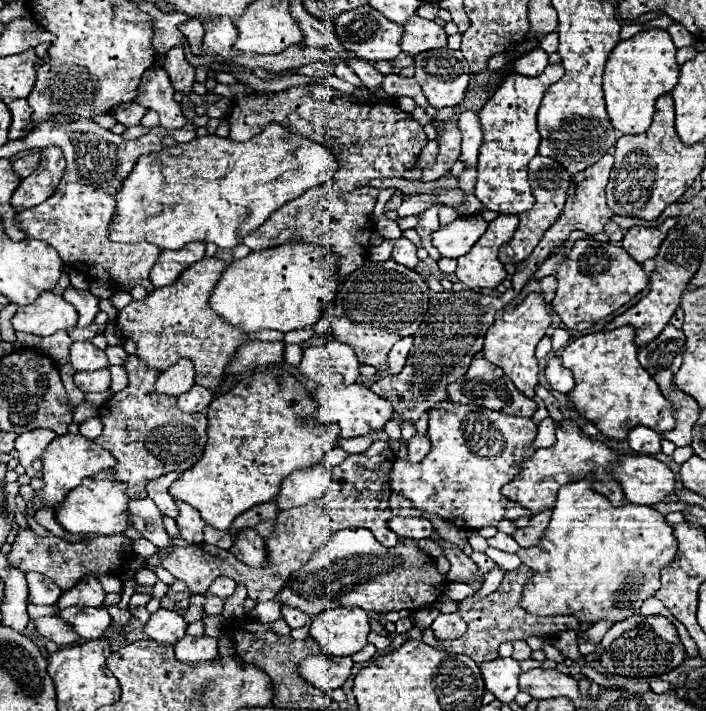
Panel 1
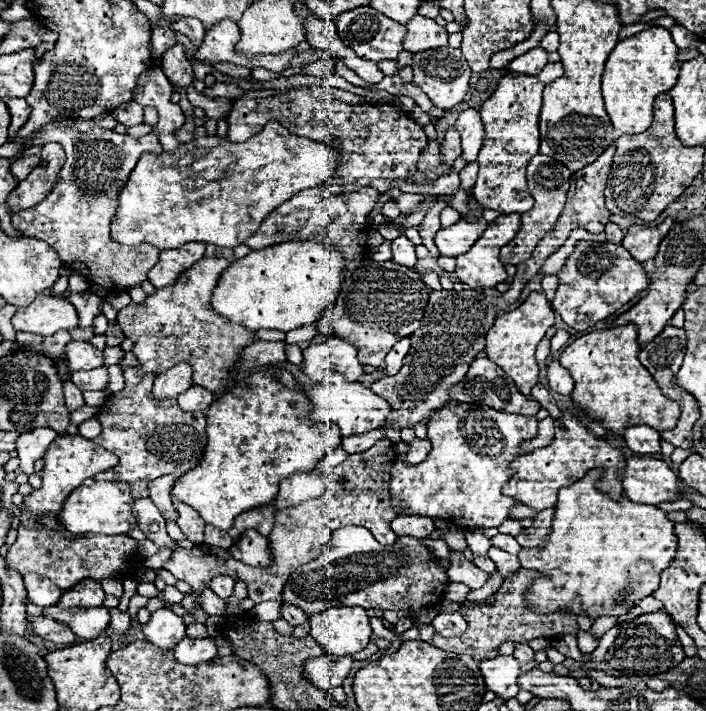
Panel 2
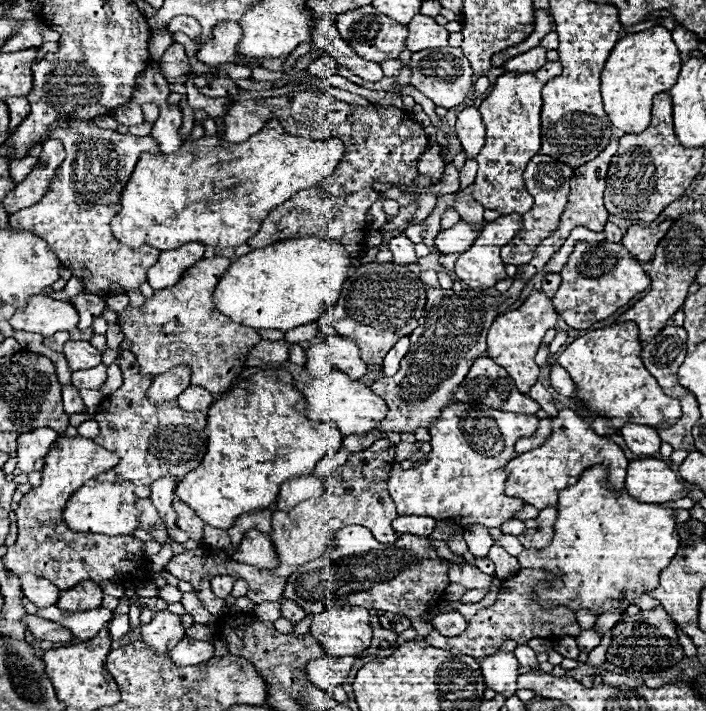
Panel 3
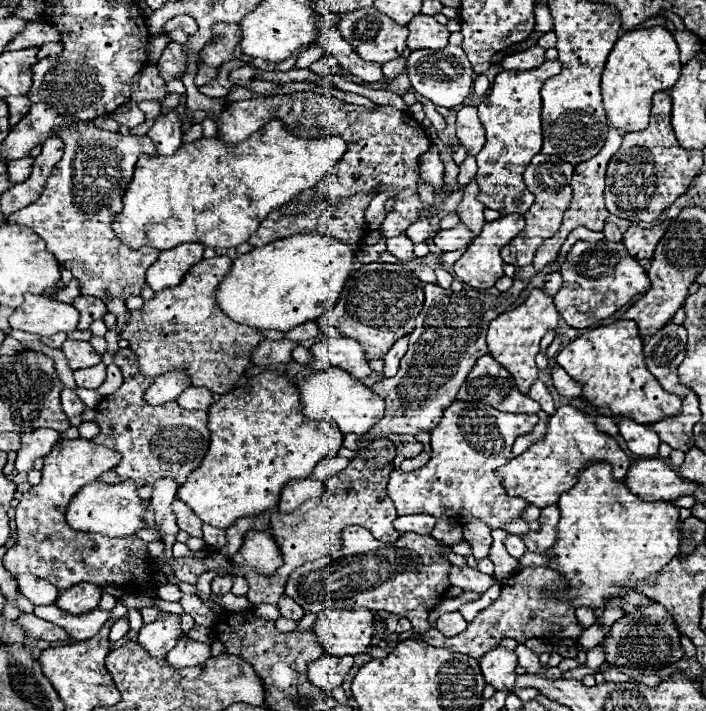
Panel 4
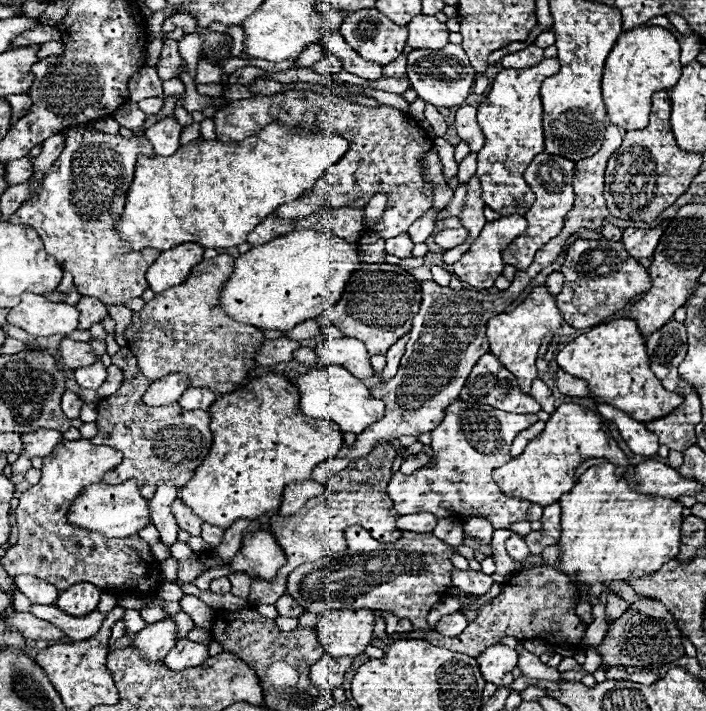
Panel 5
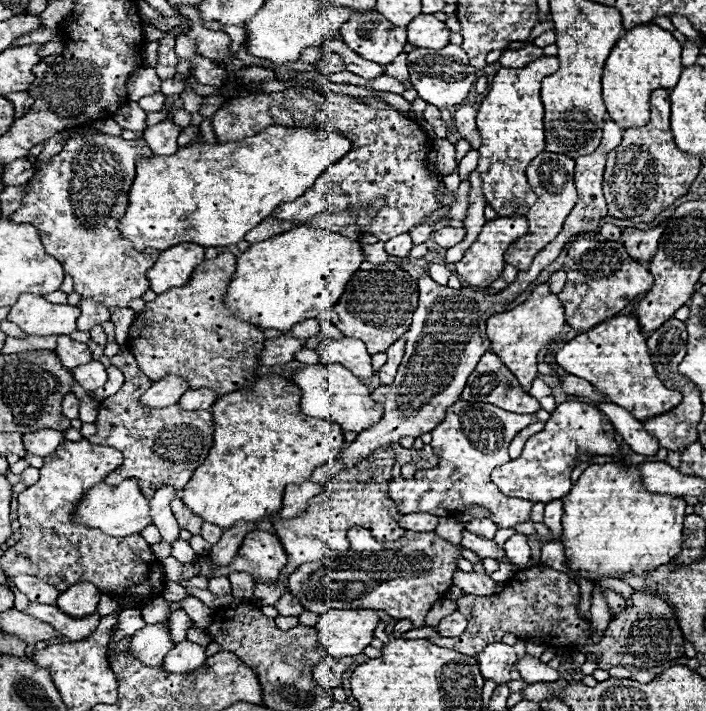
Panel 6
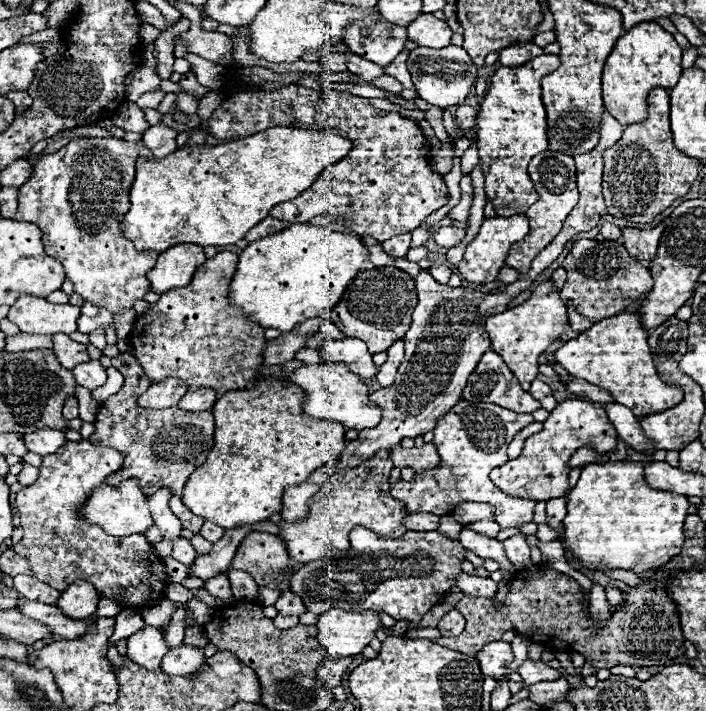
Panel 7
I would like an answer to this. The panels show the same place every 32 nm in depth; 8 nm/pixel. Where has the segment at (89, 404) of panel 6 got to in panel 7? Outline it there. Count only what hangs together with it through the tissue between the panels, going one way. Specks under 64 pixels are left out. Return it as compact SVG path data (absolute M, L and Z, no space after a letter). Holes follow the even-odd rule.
M77 385L75 397L79 404L79 418L83 422L94 422L97 416L97 409L99 410L100 403L94 400L91 392L84 387Z

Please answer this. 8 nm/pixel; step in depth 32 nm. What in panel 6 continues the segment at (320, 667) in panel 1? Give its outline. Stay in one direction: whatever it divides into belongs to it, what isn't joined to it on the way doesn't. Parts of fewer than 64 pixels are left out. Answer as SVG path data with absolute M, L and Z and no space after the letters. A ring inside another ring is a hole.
M327 655L322 662L314 668L314 682L318 682L324 688L338 688L342 684L342 674L352 664L353 657L332 658Z

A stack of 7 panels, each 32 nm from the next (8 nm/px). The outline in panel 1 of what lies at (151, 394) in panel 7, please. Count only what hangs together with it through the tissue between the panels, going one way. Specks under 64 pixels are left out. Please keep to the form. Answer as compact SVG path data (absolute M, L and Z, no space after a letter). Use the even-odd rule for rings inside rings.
M182 360L158 376L154 392L158 396L180 396L182 392L190 390L190 386L194 386L194 366L190 360Z

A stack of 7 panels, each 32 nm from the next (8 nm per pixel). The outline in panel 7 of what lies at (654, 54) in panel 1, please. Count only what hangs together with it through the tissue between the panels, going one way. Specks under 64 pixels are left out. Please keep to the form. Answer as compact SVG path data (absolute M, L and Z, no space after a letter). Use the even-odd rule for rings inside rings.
M640 22L620 36L602 72L602 94L606 110L622 124L630 126L646 118L646 96L652 88L672 88L680 74L682 50L674 36L656 22Z

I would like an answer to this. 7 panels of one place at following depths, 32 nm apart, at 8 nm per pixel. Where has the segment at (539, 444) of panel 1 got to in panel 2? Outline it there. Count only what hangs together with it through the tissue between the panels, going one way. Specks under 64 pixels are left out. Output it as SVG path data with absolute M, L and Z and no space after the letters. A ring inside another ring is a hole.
M548 416L544 420L540 420L538 424L538 434L534 436L534 440L526 440L520 444L520 450L524 452L532 452L536 448L542 448L542 446L548 446L554 438L554 420Z

